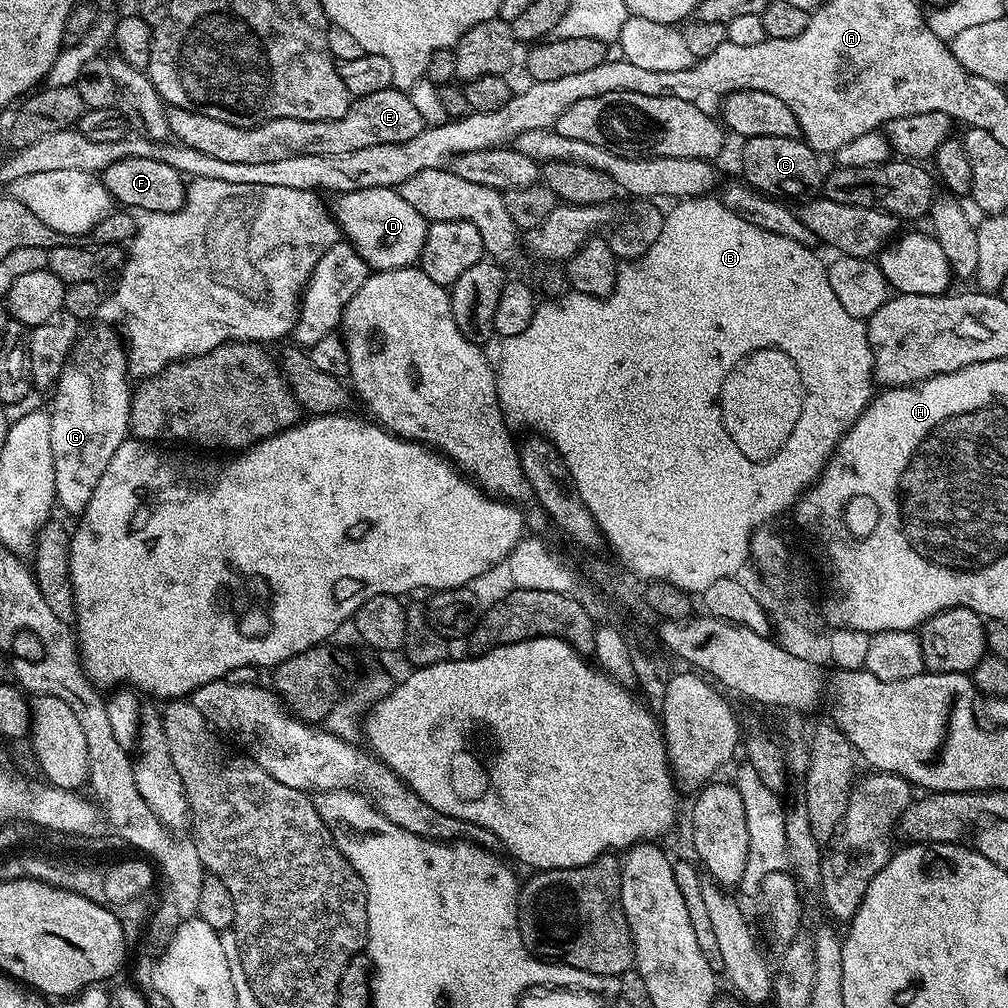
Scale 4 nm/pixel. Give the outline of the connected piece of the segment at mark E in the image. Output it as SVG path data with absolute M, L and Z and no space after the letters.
M393 87L353 99L346 114L337 120L278 118L257 124L255 128L243 128L181 108L169 107L166 115L169 133L179 143L202 150L212 158L222 158L222 162L282 162L282 158L302 154L350 154L354 150L366 150L366 146L410 142L410 138L426 127L407 91Z

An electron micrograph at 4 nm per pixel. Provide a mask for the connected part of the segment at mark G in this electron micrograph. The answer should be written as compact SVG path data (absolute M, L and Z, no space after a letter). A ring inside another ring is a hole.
M92 340L84 352L79 352L64 365L64 373L54 385L56 397L50 407L54 500L59 507L61 504L66 511L76 514L88 507L90 494L94 494L102 470L114 458L114 450L129 439L128 415L132 409L125 349L112 340Z

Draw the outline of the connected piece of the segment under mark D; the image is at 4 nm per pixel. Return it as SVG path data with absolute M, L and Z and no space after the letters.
M367 188L357 192L342 192L335 200L334 219L339 231L369 269L385 272L395 268L411 268L419 261L422 246L426 242L429 221L422 214L418 214L418 210L414 210L414 206L410 206L410 202L406 202L406 198L402 198L396 188Z

